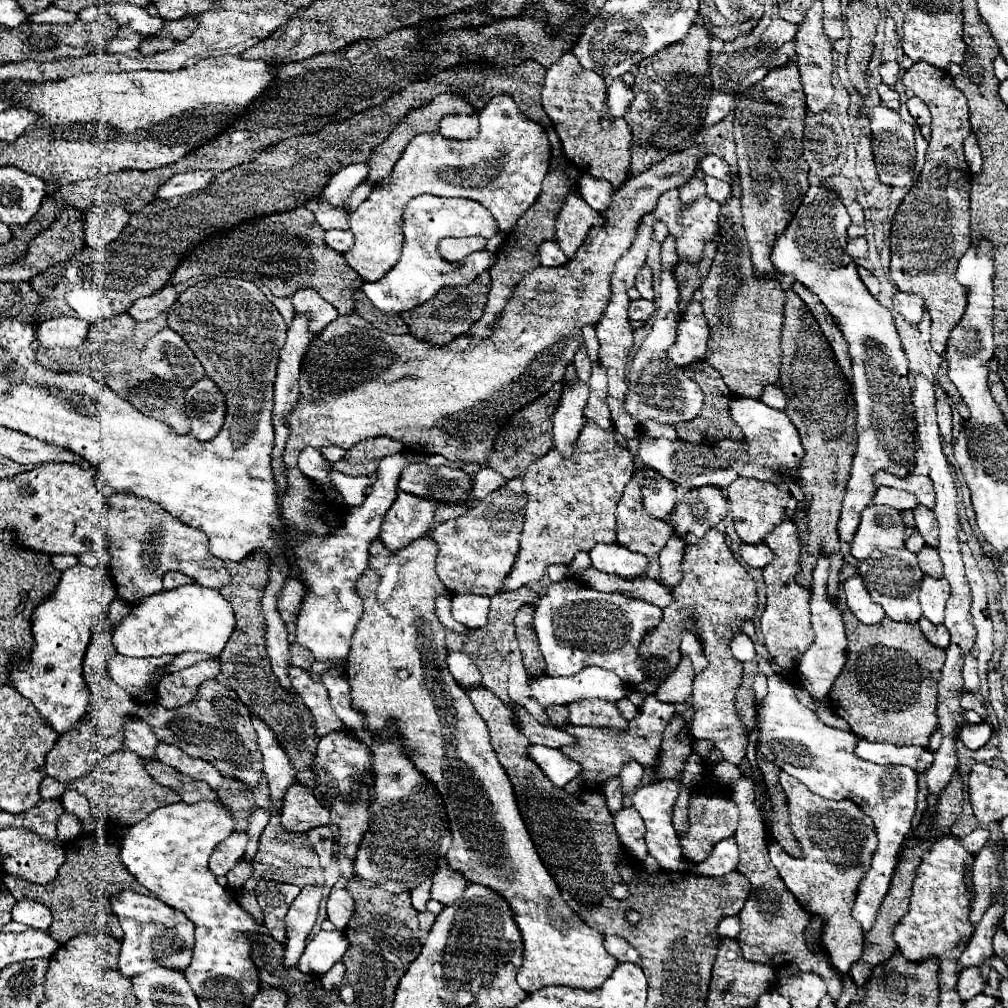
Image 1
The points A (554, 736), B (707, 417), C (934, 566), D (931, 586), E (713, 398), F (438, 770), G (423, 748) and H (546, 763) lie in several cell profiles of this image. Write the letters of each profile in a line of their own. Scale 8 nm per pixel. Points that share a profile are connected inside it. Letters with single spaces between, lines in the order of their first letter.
A
B E
C
D
F G
H

